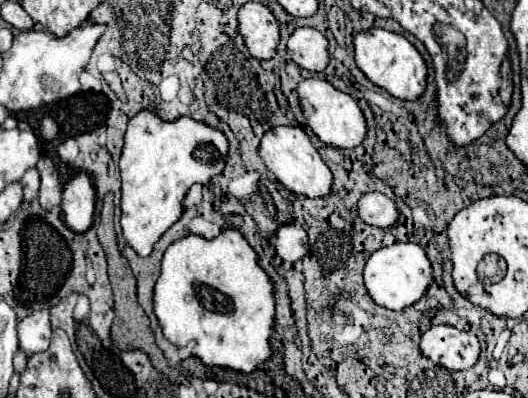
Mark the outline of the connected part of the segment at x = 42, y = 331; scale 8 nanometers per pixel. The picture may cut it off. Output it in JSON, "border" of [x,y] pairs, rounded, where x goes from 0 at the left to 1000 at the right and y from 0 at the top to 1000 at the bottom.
{"border":[[[74,779],[44,799],[32,819],[36,834],[36,874],[63,894],[70,884],[85,884],[97,854],[97,814],[93,814],[93,779]]]}

